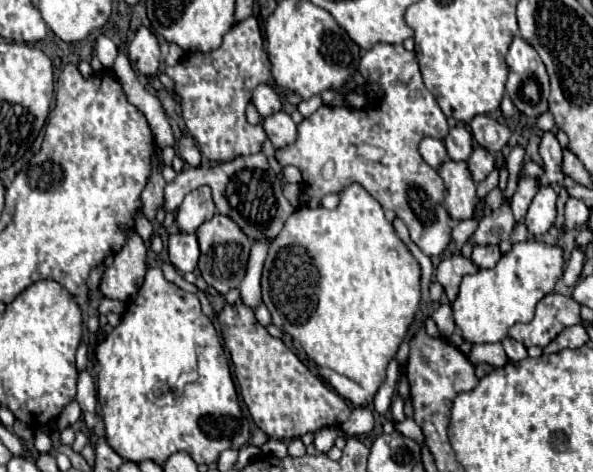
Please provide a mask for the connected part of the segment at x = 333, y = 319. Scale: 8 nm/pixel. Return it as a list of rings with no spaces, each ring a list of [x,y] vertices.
[[[351,184],[341,192],[341,202],[335,210],[327,210],[323,206],[301,206],[289,216],[281,234],[271,242],[269,256],[263,266],[263,304],[269,308],[273,324],[287,332],[289,326],[297,326],[301,320],[311,316],[315,310],[313,298],[325,298],[325,302],[321,302],[321,310],[317,310],[317,318],[305,326],[305,334],[299,344],[311,360],[315,360],[319,366],[325,366],[321,368],[319,376],[325,378],[337,390],[337,394],[347,398],[353,406],[367,406],[369,400],[365,392],[375,396],[385,382],[387,364],[395,356],[419,308],[419,276],[419,262],[395,234],[393,224],[383,214],[381,204],[361,184]]]

